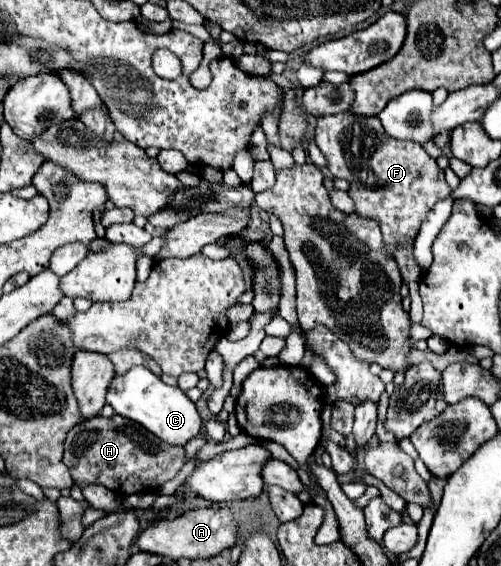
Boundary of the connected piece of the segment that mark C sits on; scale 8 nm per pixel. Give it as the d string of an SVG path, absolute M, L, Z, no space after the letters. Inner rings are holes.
M144 365L132 367L126 375L116 375L108 389L106 401L118 415L140 423L144 429L148 429L168 445L184 447L192 437L200 433L202 427L202 419L196 411L196 405L182 393L182 389L162 383L160 377L150 373L150 369Z

